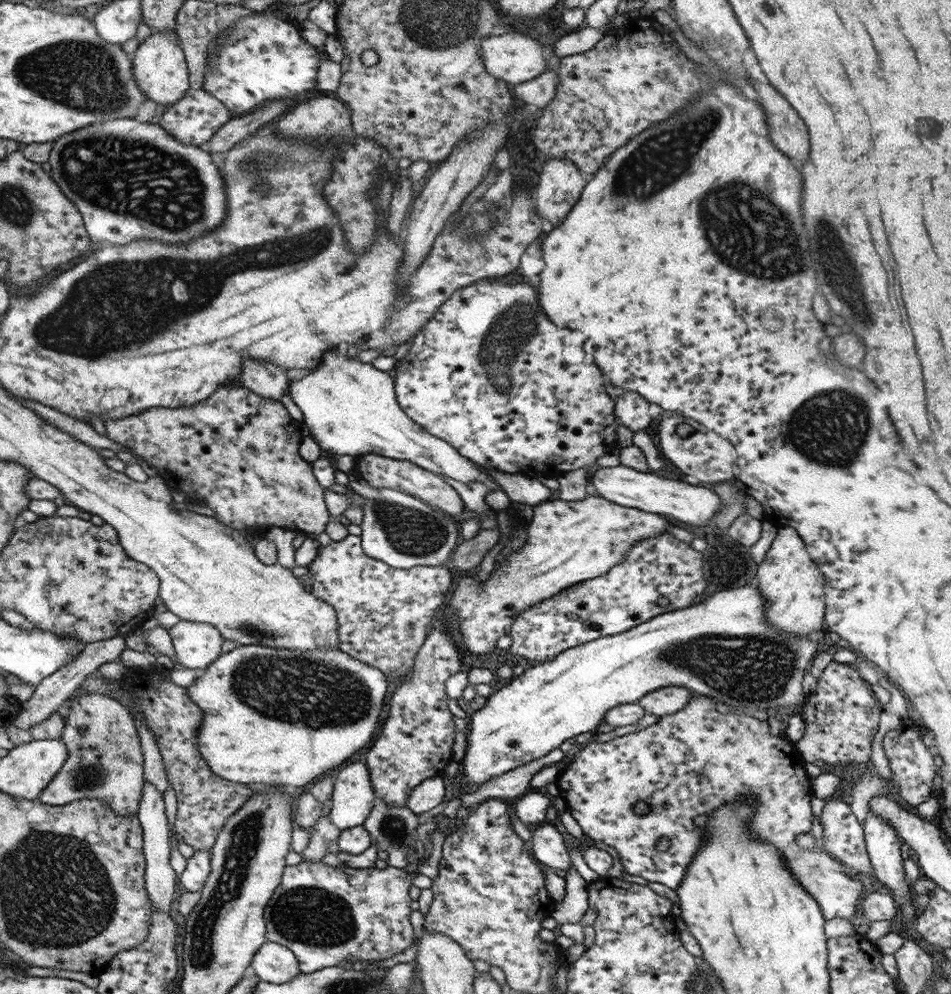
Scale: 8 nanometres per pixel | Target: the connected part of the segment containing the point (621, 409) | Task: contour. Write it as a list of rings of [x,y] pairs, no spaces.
[[[623,390],[623,394],[616,399],[614,406],[616,417],[619,418],[622,425],[628,427],[632,432],[645,430],[652,420],[648,414],[650,402],[636,392]]]

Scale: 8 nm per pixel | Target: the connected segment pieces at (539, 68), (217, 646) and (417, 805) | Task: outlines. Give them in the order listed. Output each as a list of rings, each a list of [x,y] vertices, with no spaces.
[[[492,34],[486,36],[480,42],[480,51],[482,51],[486,71],[498,80],[506,81],[511,87],[540,76],[547,68],[544,46],[538,40],[522,36],[522,34],[512,34],[512,36]]]
[[[180,620],[168,629],[172,638],[177,666],[205,670],[221,655],[224,638],[210,624]]]
[[[442,775],[426,779],[418,786],[414,786],[414,790],[406,800],[406,806],[417,815],[432,810],[444,800],[446,794],[444,784]]]

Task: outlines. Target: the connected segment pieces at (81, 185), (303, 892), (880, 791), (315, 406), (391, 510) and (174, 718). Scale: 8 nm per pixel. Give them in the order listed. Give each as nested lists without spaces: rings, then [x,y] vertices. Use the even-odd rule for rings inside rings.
[[[119,119],[99,123],[96,126],[88,126],[88,128],[82,128],[82,130],[76,130],[74,134],[66,134],[64,138],[58,138],[54,142],[47,165],[58,186],[61,186],[61,190],[81,209],[82,214],[85,215],[88,234],[94,240],[94,243],[108,240],[112,244],[126,244],[126,242],[136,240],[136,238],[156,238],[156,240],[164,240],[164,242],[190,240],[194,236],[204,234],[204,228],[206,228],[206,232],[212,230],[212,228],[216,228],[224,220],[226,208],[229,208],[229,204],[226,204],[226,202],[229,202],[229,194],[226,191],[225,176],[222,176],[221,172],[218,172],[218,168],[212,164],[208,152],[202,152],[202,146],[186,145],[174,139],[159,124],[140,123],[134,119]]]
[[[302,861],[298,866],[290,866],[284,872],[281,884],[278,885],[276,892],[273,894],[272,900],[265,908],[265,921],[268,927],[268,940],[270,942],[277,942],[283,947],[289,948],[298,958],[300,962],[300,970],[302,973],[312,973],[316,969],[325,969],[328,967],[338,967],[340,961],[344,958],[356,956],[359,960],[386,960],[386,958],[392,958],[396,954],[410,948],[413,943],[413,929],[410,923],[410,895],[408,890],[412,886],[412,880],[414,880],[415,873],[404,871],[404,869],[398,869],[393,867],[384,868],[384,870],[378,870],[378,868],[368,868],[359,870],[356,868],[349,868],[346,865],[340,864],[338,866],[328,866],[322,862],[306,862]]]
[[[870,763],[868,772],[860,774],[857,782],[848,788],[848,792],[852,795],[851,808],[852,812],[856,814],[858,822],[864,823],[866,816],[871,812],[870,799],[878,797],[878,795],[892,795],[893,791],[890,789],[889,780],[883,778],[876,772]]]
[[[334,348],[326,353],[321,364],[314,369],[314,371],[291,374],[288,392],[302,411],[302,421],[308,426],[311,437],[320,444],[322,450],[327,450],[335,456],[349,454],[353,457],[360,457],[374,453],[394,460],[414,462],[424,470],[430,470],[444,479],[452,478],[464,484],[482,482],[491,489],[490,494],[486,496],[486,503],[495,511],[508,510],[511,500],[494,477],[488,475],[480,465],[458,453],[445,440],[424,430],[400,408],[395,395],[395,381],[387,372],[380,372],[371,363],[362,363],[357,357],[347,357],[344,350],[340,348]]]
[[[351,473],[348,478],[353,491],[364,496],[360,542],[370,558],[402,570],[417,566],[438,567],[450,561],[453,550],[461,541],[461,530],[457,529],[452,517],[410,494],[390,488],[374,488]]]
[[[154,665],[152,671],[160,676],[158,682],[150,678],[150,671],[130,670],[123,680],[118,681],[118,685],[130,702],[140,706],[141,714],[134,714],[133,710],[130,710],[135,722],[143,720],[145,726],[156,738],[168,782],[172,784],[176,792],[175,832],[178,839],[192,846],[195,851],[211,850],[221,830],[225,828],[225,822],[242,806],[245,806],[246,802],[252,800],[258,792],[249,788],[248,785],[238,784],[238,782],[230,784],[224,778],[218,778],[216,774],[212,774],[206,760],[198,752],[198,742],[196,742],[205,711],[193,701],[188,688],[172,682],[171,671]],[[192,766],[200,766],[200,768],[192,768]]]

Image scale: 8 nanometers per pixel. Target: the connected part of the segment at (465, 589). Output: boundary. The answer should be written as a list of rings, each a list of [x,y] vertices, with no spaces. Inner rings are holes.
[[[589,491],[586,498],[580,501],[564,501],[553,497],[552,500],[540,502],[534,506],[534,514],[526,532],[528,541],[512,551],[504,561],[495,563],[486,582],[476,580],[476,575],[466,575],[454,588],[452,599],[448,602],[446,619],[454,622],[454,636],[458,636],[458,644],[468,654],[486,656],[497,651],[497,640],[511,632],[514,620],[527,610],[528,606],[538,605],[540,602],[561,594],[566,587],[574,586],[590,579],[598,578],[606,574],[612,566],[622,562],[626,554],[632,550],[636,542],[642,542],[644,538],[656,538],[660,534],[668,534],[674,524],[670,518],[654,516],[645,510],[638,510],[627,506],[620,506],[616,502],[610,502],[593,491]]]

